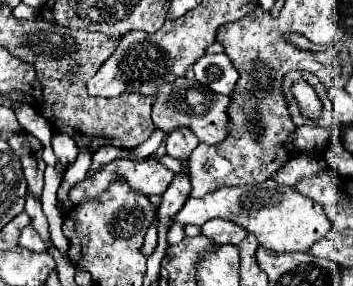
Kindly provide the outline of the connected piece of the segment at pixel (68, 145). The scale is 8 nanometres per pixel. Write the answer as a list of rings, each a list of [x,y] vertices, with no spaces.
[[[55,133],[55,135],[53,135],[53,151],[55,151],[57,159],[61,161],[61,165],[63,165],[65,169],[75,163],[77,153],[79,153],[75,141],[73,141],[69,135],[65,135],[65,133]]]

